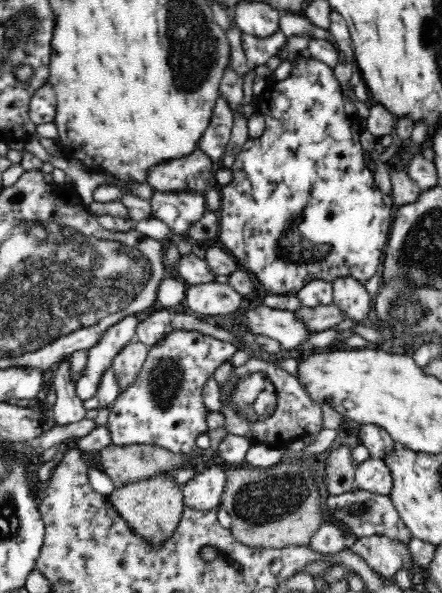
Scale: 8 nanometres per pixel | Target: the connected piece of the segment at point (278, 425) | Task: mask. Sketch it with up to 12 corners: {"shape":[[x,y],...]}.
{"shape":[[250,358],[220,385],[223,427],[286,449],[322,409],[277,362]]}

